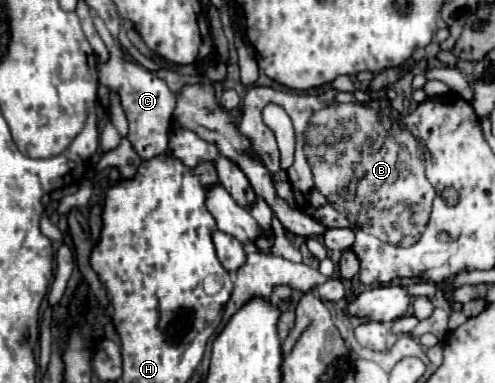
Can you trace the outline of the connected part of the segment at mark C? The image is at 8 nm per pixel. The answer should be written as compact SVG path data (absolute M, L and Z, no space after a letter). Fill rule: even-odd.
M94 16L94 26L110 52L108 62L98 66L98 82L108 86L112 92L116 92L120 96L120 104L122 104L126 118L128 118L128 124L130 124L128 140L130 140L132 148L136 150L136 154L142 160L150 160L150 158L156 158L160 154L166 154L168 136L172 130L172 110L176 106L174 92L170 92L166 82L162 78L154 76L154 72L150 72L144 66L140 66L138 62L126 58L124 52L120 50L120 46L114 42L112 34L108 32L106 24L98 16Z

